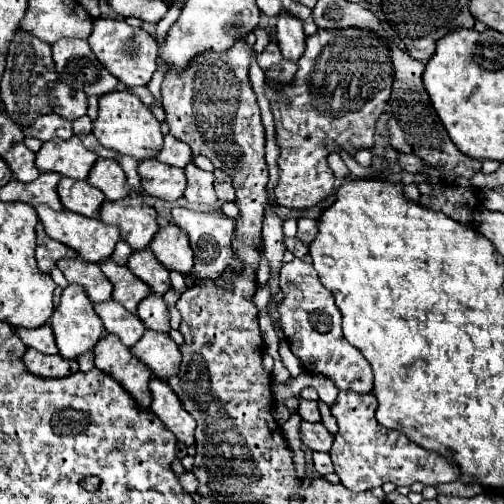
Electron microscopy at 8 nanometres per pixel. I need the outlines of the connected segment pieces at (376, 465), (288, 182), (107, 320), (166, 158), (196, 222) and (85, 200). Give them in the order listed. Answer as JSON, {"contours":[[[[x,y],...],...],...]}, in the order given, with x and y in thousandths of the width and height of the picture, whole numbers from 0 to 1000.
{"contours":[[[[675,774],[667,798],[655,806],[655,817],[671,837],[671,857],[663,865],[655,905],[663,937],[690,972],[722,976],[766,956],[782,956],[786,964],[817,964],[821,956],[837,956],[841,964],[865,964],[913,948],[913,929],[901,913],[889,913],[869,897],[853,897],[829,885],[802,857],[762,849],[742,829],[746,806],[750,802],[742,782],[710,782],[694,774]]],[[[679,56],[679,60],[631,60],[627,67],[607,75],[607,99],[599,107],[599,115],[591,119],[591,143],[583,151],[583,159],[575,163],[575,171],[563,175],[567,194],[575,198],[575,206],[563,206],[563,198],[552,198],[540,183],[528,179],[528,190],[540,206],[540,222],[544,222],[544,246],[548,246],[548,278],[556,290],[556,313],[552,313],[552,329],[556,329],[556,361],[548,365],[548,397],[560,409],[575,409],[575,413],[615,413],[627,409],[635,397],[643,397],[647,389],[659,385],[659,369],[663,369],[663,345],[647,325],[647,310],[655,302],[667,302],[671,294],[683,294],[690,302],[706,302],[706,294],[734,294],[742,286],[742,242],[746,234],[770,218],[774,210],[774,190],[778,190],[778,167],[782,167],[782,127],[774,115],[774,95],[770,95],[770,79],[758,75],[750,63],[742,60],[726,60],[726,56]]],[[[214,595],[194,607],[187,603],[187,615],[198,627],[210,659],[230,663],[254,690],[262,690],[290,659],[282,635],[270,623],[250,619],[250,611],[242,611],[230,595]]],[[[333,266],[333,270],[325,270],[325,294],[313,306],[313,317],[333,325],[333,329],[369,333],[381,321],[381,302],[361,278]]],[[[349,409],[349,413],[341,413],[341,437],[377,472],[377,488],[385,496],[385,532],[381,532],[385,552],[393,552],[393,556],[433,552],[452,528],[476,536],[476,516],[464,516],[464,504],[460,504],[460,492],[456,492],[456,476],[460,476],[460,464],[464,464],[464,437],[460,433],[381,421],[373,413]]],[[[123,353],[115,361],[111,377],[115,377],[119,401],[127,405],[131,417],[175,429],[175,433],[187,433],[206,401],[202,381],[187,369],[179,369],[175,361],[163,361],[163,357]]]]}

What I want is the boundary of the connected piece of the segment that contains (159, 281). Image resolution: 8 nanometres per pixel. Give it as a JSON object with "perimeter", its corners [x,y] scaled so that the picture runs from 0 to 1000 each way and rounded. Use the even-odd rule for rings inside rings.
{"perimeter":[[[294,492],[282,500],[262,500],[250,528],[258,532],[258,540],[266,548],[286,556],[306,575],[306,583],[325,587],[325,579],[337,575],[333,536],[321,532],[321,524],[313,524],[313,516],[306,516],[306,504]]]}

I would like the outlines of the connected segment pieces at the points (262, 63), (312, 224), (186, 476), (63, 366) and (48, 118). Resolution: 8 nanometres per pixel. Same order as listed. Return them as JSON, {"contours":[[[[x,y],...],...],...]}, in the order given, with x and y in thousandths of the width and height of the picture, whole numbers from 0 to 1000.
{"contours":[[[[536,83],[512,111],[508,111],[508,123],[512,123],[512,131],[528,143],[528,139],[536,139],[548,123],[556,123],[560,119],[560,107],[556,107],[556,95],[552,95],[552,87],[548,83]]],[[[591,433],[591,464],[587,464],[587,472],[591,472],[599,484],[611,488],[611,484],[623,476],[627,460],[631,460],[627,437],[619,437],[619,433]]],[[[365,937],[365,940],[357,940],[357,944],[353,944],[353,952],[357,952],[361,968],[365,968],[373,980],[385,980],[385,976],[389,976],[393,952],[389,952],[389,944],[385,944],[381,937]]],[[[52,694],[44,706],[52,734],[75,750],[131,750],[155,738],[151,714],[123,714],[123,706],[83,702],[75,694]]],[[[91,226],[91,230],[75,230],[67,238],[63,250],[44,254],[48,270],[63,270],[75,274],[83,282],[95,278],[135,278],[147,270],[143,262],[143,242],[115,230],[115,226]]]]}

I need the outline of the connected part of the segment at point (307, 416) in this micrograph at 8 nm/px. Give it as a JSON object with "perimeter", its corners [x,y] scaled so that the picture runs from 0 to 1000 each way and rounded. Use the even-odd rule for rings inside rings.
{"perimeter":[[[595,790],[595,806],[591,806],[591,821],[599,825],[599,833],[611,837],[635,837],[635,817],[631,817],[631,802],[623,794],[603,794]]]}

